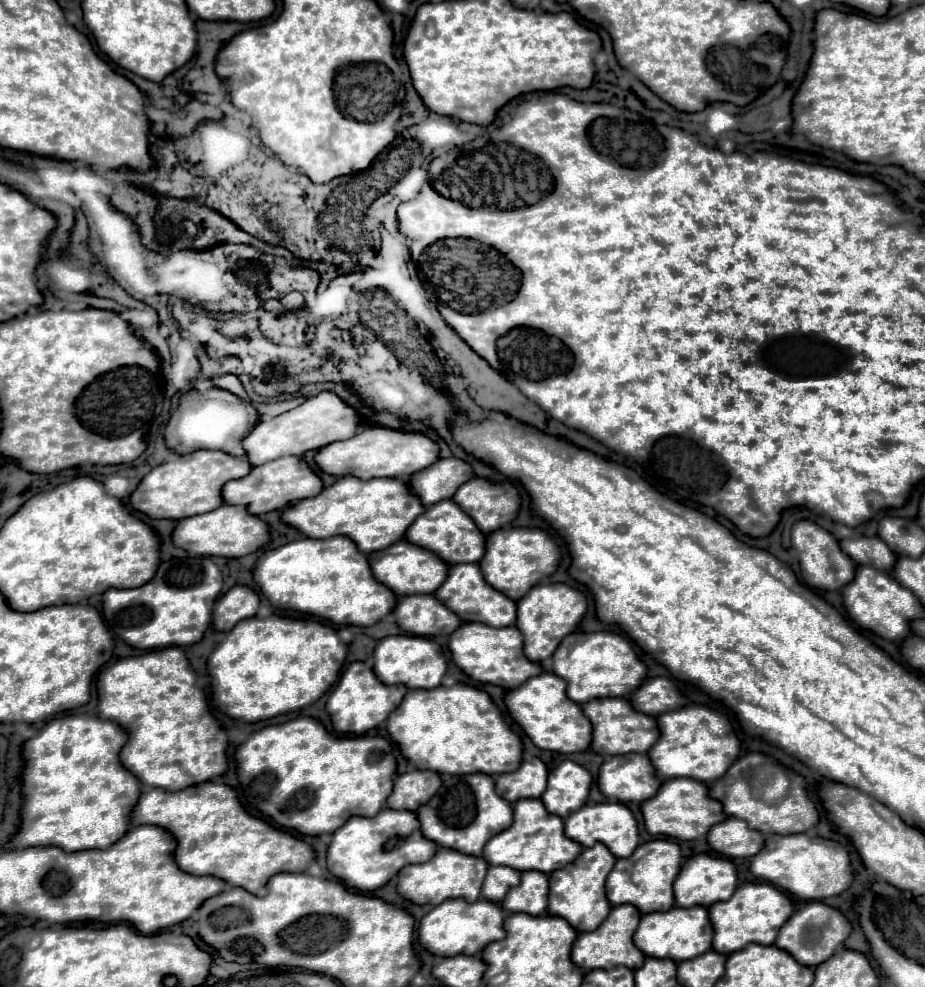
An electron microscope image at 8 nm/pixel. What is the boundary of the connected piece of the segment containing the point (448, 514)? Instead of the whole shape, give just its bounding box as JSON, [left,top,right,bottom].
[405,499,485,565]

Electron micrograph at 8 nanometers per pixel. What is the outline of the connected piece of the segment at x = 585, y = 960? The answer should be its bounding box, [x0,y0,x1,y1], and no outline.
[571,905,645,971]

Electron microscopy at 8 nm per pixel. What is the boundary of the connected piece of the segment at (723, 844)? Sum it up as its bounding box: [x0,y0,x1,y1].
[709,817,763,857]

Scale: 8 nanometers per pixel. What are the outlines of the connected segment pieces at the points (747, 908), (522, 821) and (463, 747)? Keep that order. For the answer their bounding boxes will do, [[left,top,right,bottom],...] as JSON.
[[709,881,795,955],[483,799,583,873],[387,683,523,775]]

